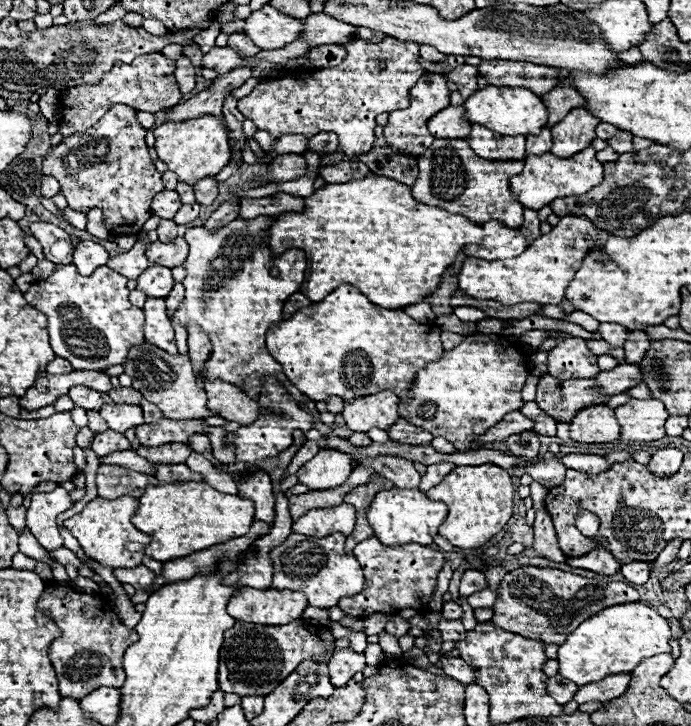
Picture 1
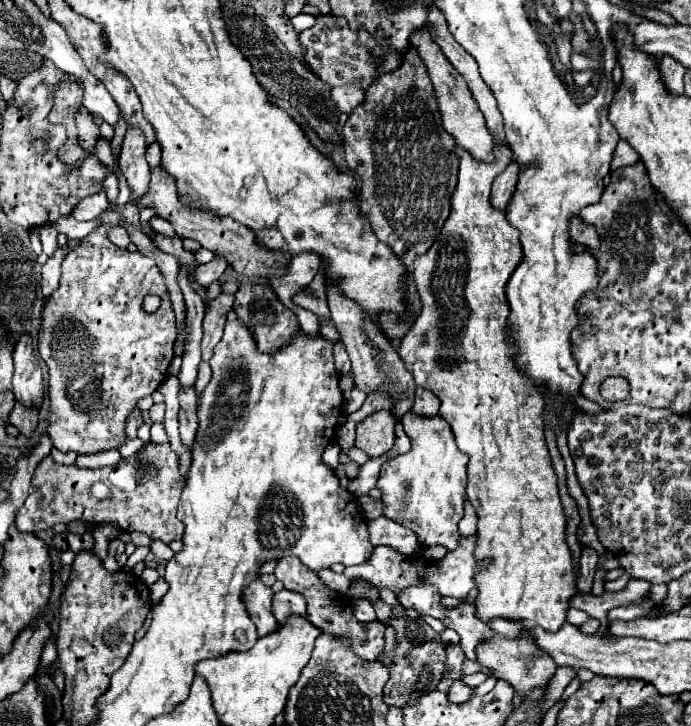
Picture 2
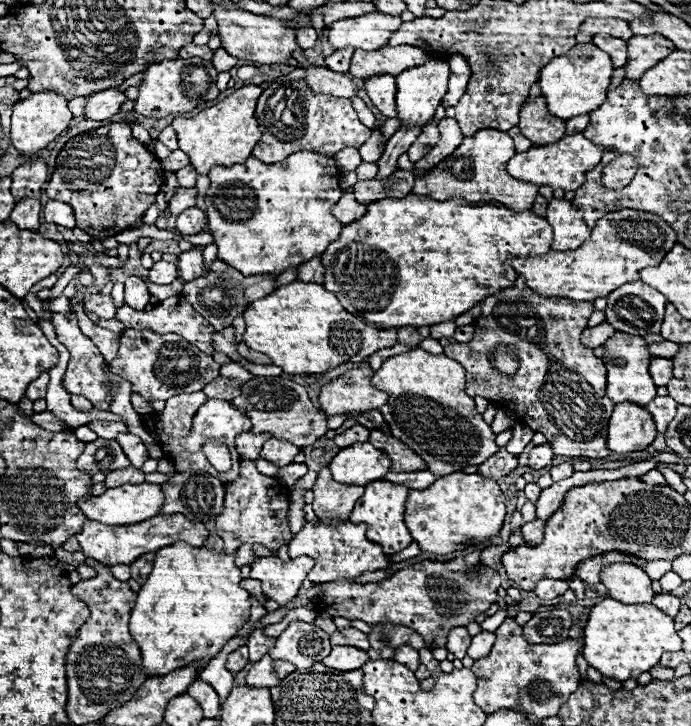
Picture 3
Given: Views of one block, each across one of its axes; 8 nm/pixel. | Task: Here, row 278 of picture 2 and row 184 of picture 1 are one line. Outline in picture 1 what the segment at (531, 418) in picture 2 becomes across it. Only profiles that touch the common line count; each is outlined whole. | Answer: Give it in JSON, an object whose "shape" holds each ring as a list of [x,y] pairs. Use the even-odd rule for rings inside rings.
{"shape":[[[436,138],[430,148],[418,158],[418,180],[412,186],[416,200],[426,202],[428,206],[440,206],[452,214],[462,214],[476,224],[490,220],[500,220],[510,228],[520,228],[524,222],[524,206],[516,202],[510,194],[508,180],[514,174],[520,174],[524,168],[522,160],[484,160],[468,148],[466,140]]]}

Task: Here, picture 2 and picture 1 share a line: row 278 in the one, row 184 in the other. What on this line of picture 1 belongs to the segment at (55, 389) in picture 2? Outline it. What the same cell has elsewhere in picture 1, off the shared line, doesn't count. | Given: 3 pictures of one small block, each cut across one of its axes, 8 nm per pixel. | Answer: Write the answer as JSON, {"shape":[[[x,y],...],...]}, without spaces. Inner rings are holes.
{"shape":[[[114,104],[104,118],[100,118],[92,128],[82,134],[72,134],[64,138],[58,146],[54,146],[42,160],[42,172],[46,176],[56,176],[62,186],[62,194],[66,196],[72,210],[88,214],[92,208],[102,210],[104,226],[114,234],[140,234],[144,222],[152,216],[150,204],[158,192],[164,190],[162,178],[156,176],[156,168],[148,154],[148,146],[144,140],[146,130],[136,120],[136,110],[124,104]]]}

